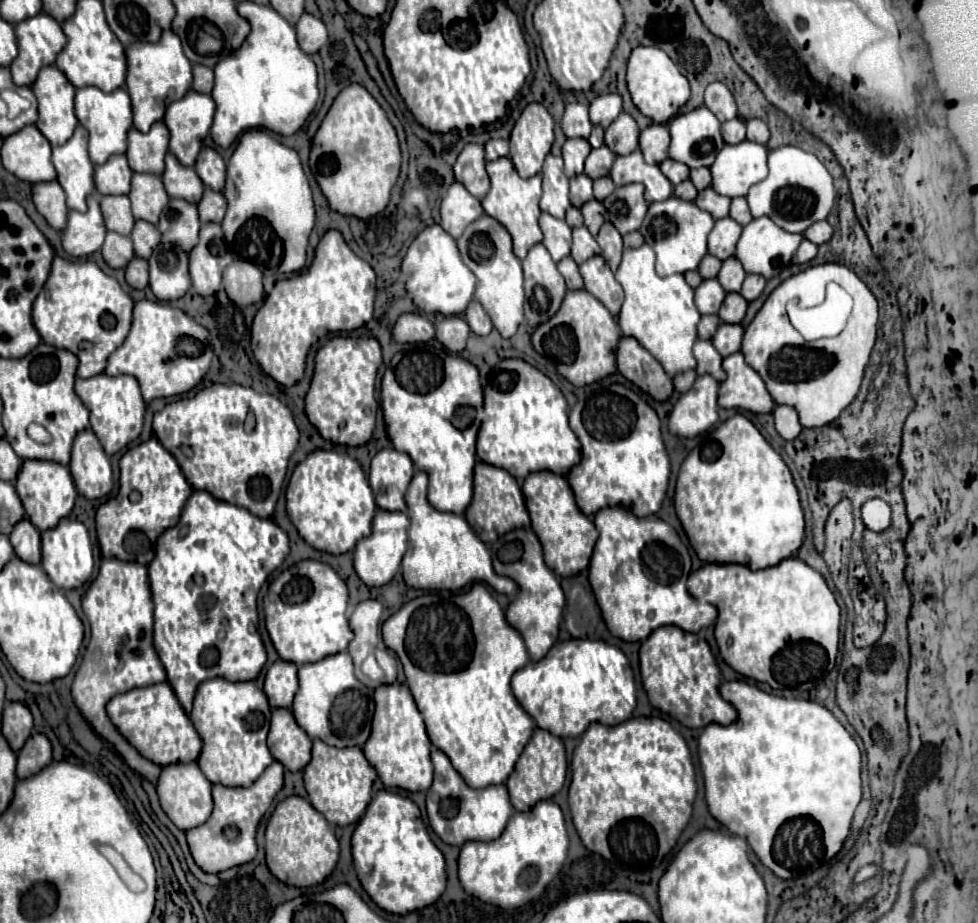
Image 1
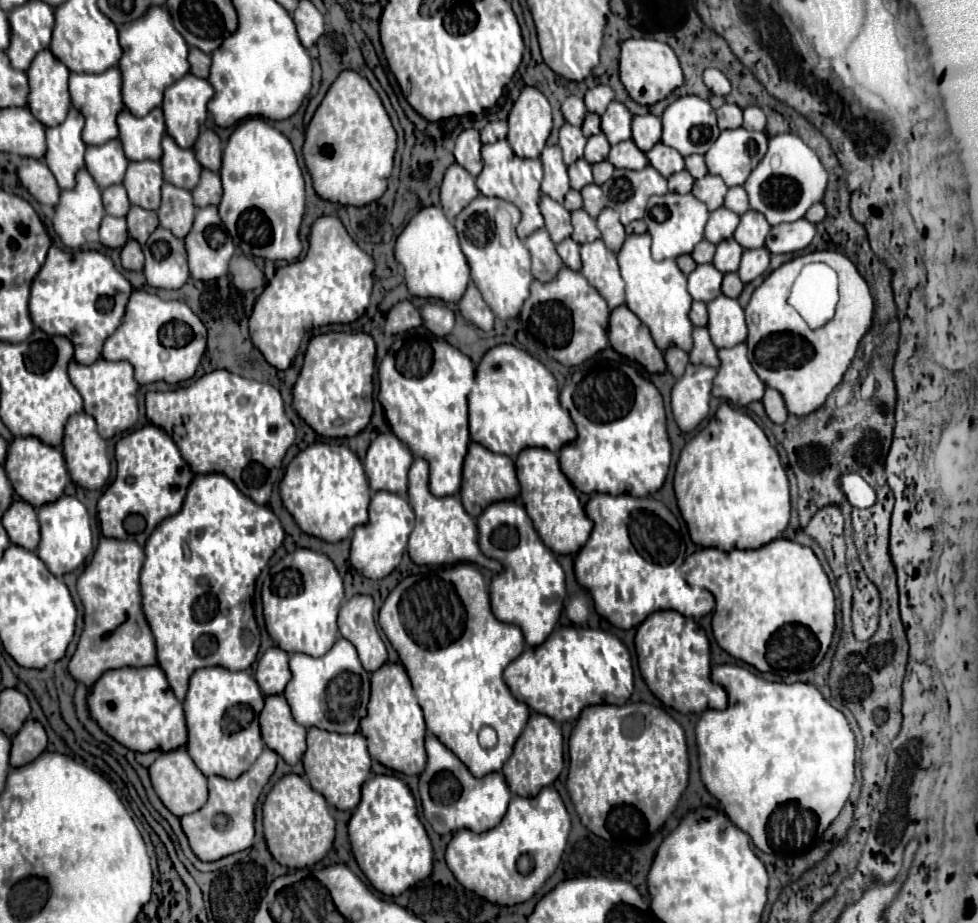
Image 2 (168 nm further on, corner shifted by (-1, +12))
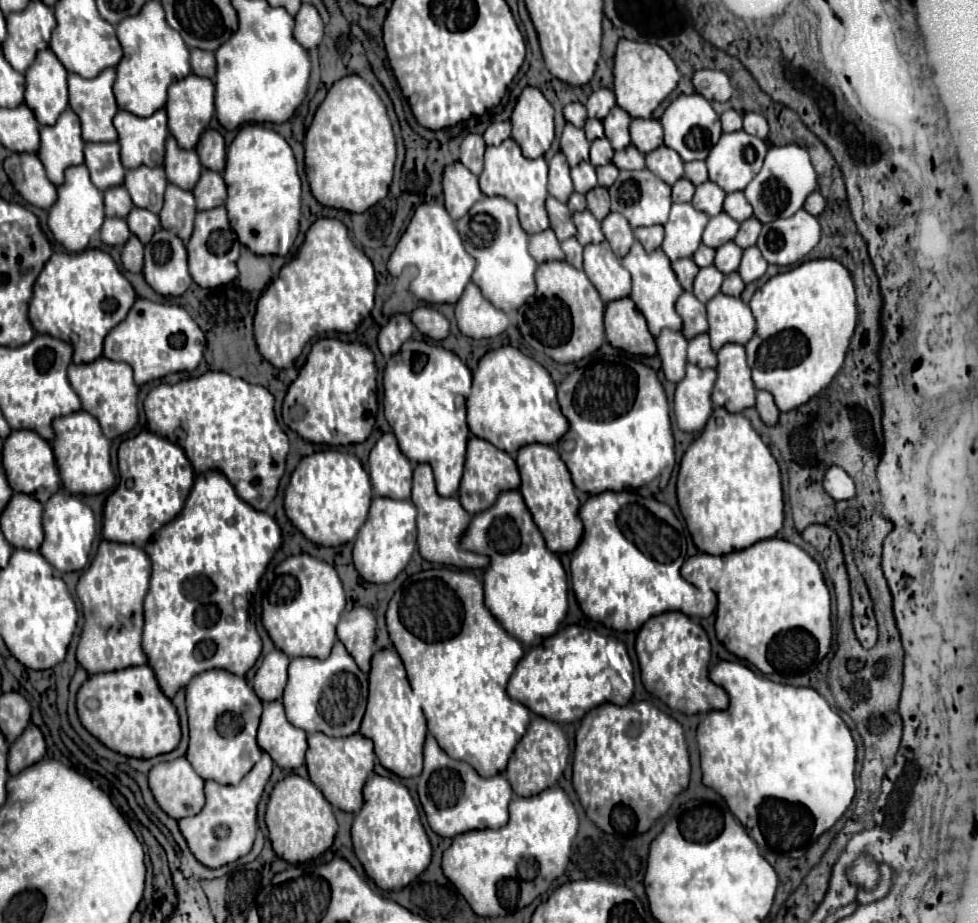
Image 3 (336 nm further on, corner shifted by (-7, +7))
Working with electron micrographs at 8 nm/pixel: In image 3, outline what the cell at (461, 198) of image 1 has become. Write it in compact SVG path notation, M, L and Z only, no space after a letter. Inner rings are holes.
M460 161L444 167L442 191L444 191L446 211L454 221L464 217L468 209L482 197L482 191L478 187L478 177L470 173Z

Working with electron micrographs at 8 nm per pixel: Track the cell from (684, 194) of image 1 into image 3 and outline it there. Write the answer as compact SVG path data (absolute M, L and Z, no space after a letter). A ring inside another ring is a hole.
M678 179L672 185L672 201L674 203L682 203L682 201L690 201L694 197L694 185L688 179Z

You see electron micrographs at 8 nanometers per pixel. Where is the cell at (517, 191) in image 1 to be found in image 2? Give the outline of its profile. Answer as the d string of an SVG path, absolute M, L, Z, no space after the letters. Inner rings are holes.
M498 140L494 144L484 144L482 146L482 160L484 160L484 168L482 168L482 172L476 180L476 186L484 196L494 196L494 198L502 198L506 202L512 202L522 212L520 224L516 226L518 238L526 240L532 232L544 228L544 218L538 210L540 182L542 182L542 164L540 164L540 160L518 158L514 154L514 150L510 148L508 140Z

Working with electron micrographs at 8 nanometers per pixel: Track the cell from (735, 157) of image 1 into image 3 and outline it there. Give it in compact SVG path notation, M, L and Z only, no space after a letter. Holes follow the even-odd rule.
M734 131L734 133L722 133L720 141L716 143L716 147L712 147L706 165L708 165L708 175L710 181L718 183L726 193L734 193L734 191L742 191L752 179L754 175L760 171L762 161L766 157L768 145L766 141L748 135L746 131Z

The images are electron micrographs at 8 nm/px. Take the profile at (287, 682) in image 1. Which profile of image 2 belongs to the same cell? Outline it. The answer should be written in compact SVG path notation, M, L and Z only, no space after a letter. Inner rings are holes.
M278 646L266 650L266 654L260 658L256 668L256 682L266 696L282 694L290 682L292 674L288 668L288 658L290 656Z

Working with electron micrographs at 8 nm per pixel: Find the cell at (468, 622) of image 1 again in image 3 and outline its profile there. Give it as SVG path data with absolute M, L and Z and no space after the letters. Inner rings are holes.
M434 567L412 575L392 595L386 611L386 627L390 639L406 667L410 687L422 703L422 711L428 723L428 733L452 755L452 759L466 761L480 775L492 777L504 773L504 767L522 739L530 713L522 703L508 697L506 685L524 655L524 647L518 639L508 635L500 621L486 609L482 599L482 583L468 571Z

